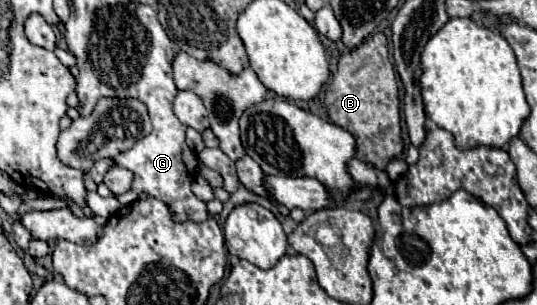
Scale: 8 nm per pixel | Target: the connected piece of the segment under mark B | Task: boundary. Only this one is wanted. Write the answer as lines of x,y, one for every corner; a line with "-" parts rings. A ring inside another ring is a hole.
374,34
362,42
360,48
340,56
338,70
326,90
324,104
330,120
356,138
356,158
384,170
390,160
402,156
404,144
400,136
398,80
390,62
388,40
384,34

